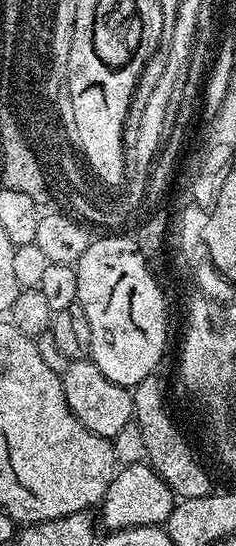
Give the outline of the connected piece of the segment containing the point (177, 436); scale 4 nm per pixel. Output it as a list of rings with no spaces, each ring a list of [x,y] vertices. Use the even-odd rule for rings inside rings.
[[[153,373],[143,378],[132,390],[132,403],[134,404],[132,416],[146,443],[148,453],[146,461],[163,476],[173,494],[181,499],[211,494],[214,485],[213,475],[200,471],[196,462],[193,461],[189,439],[183,429],[180,431],[176,427],[176,422],[172,419],[167,404],[164,403],[164,390],[160,386],[156,386],[157,380],[157,375]]]

